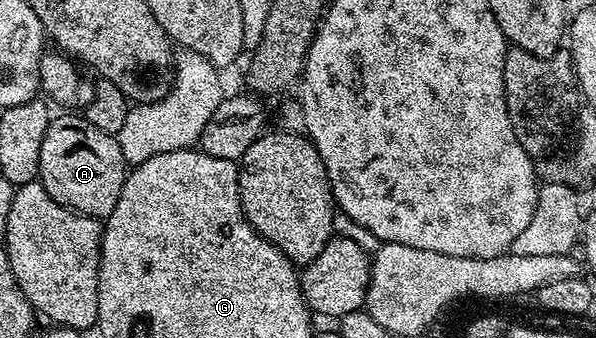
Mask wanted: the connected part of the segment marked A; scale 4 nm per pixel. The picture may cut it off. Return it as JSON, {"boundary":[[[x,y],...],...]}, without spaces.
{"boundary":[[[65,112],[62,118],[54,117],[47,128],[47,136],[43,136],[43,148],[39,148],[39,181],[41,186],[58,202],[76,214],[85,214],[89,218],[104,220],[115,208],[125,183],[127,165],[123,152],[119,148],[116,137],[107,132],[99,132],[95,124],[91,124],[77,112]]]}

